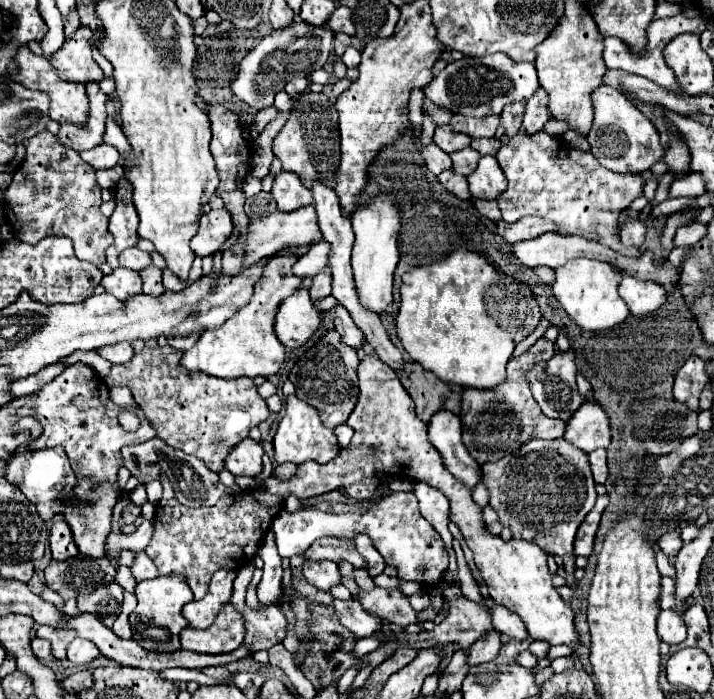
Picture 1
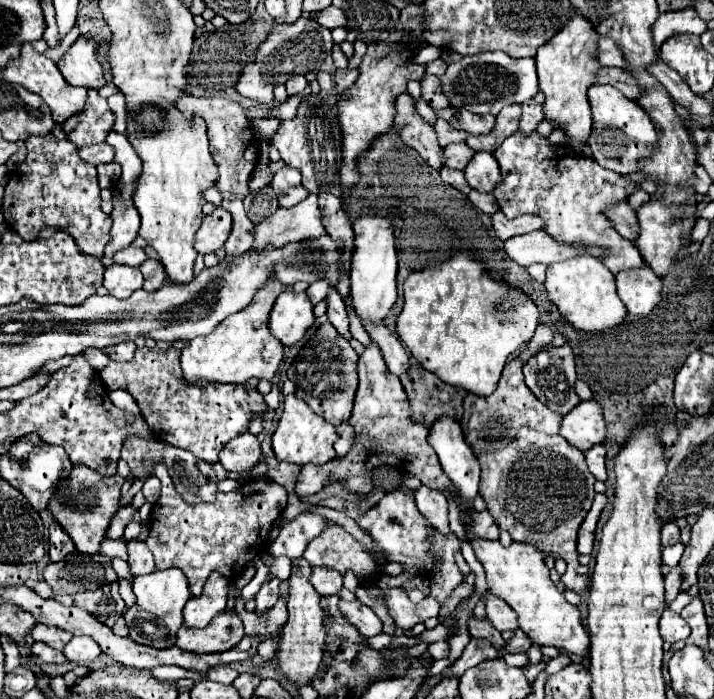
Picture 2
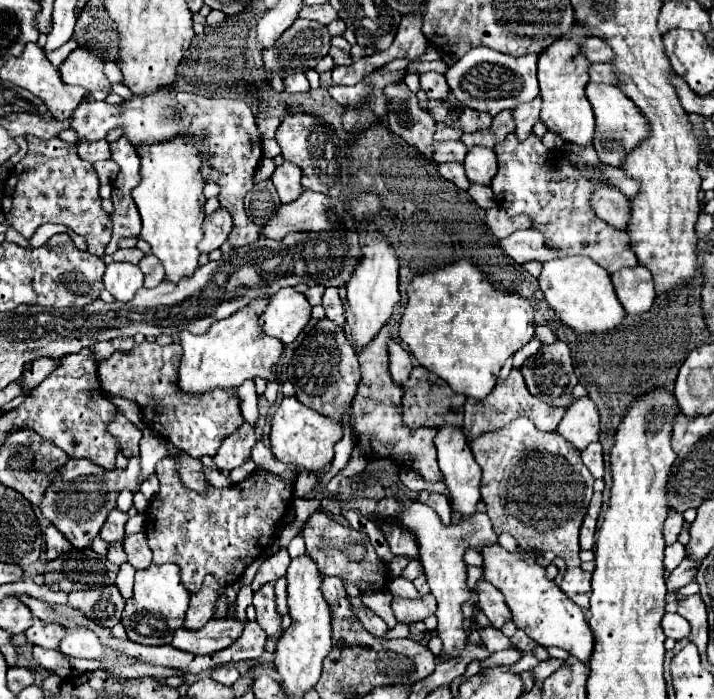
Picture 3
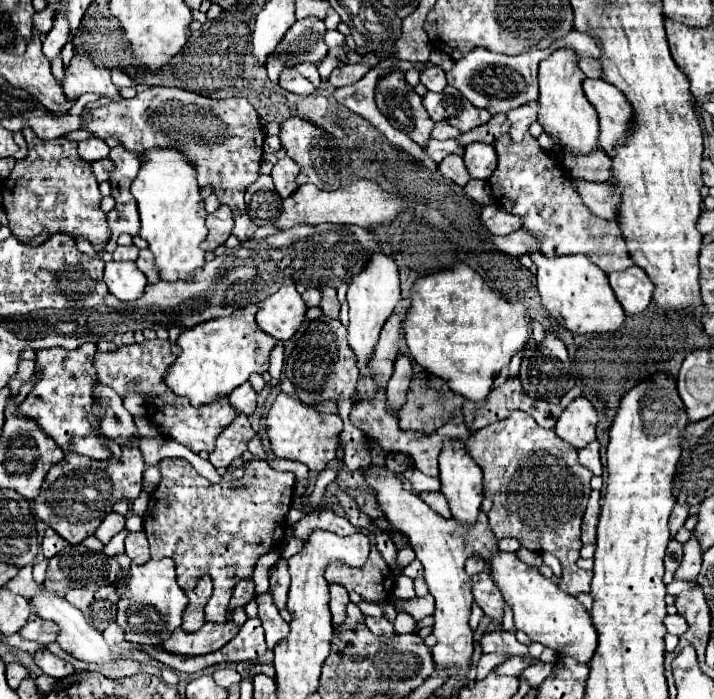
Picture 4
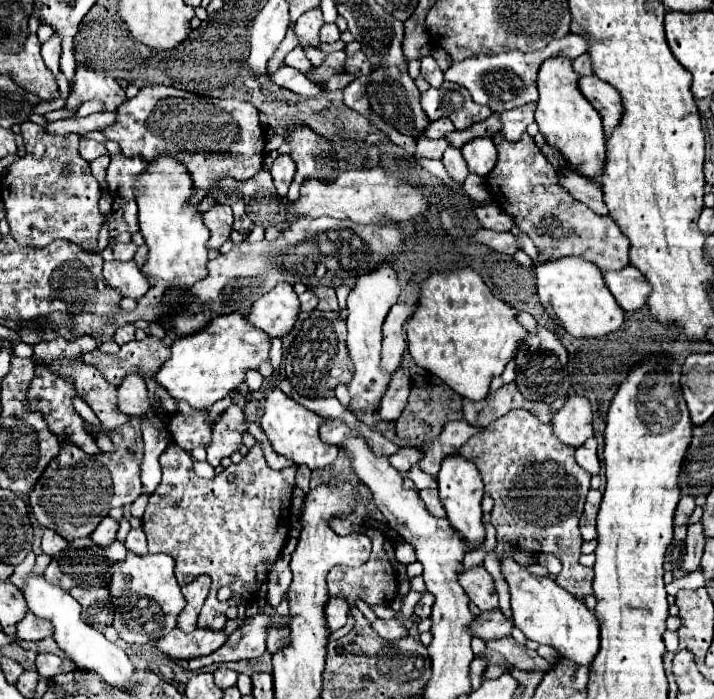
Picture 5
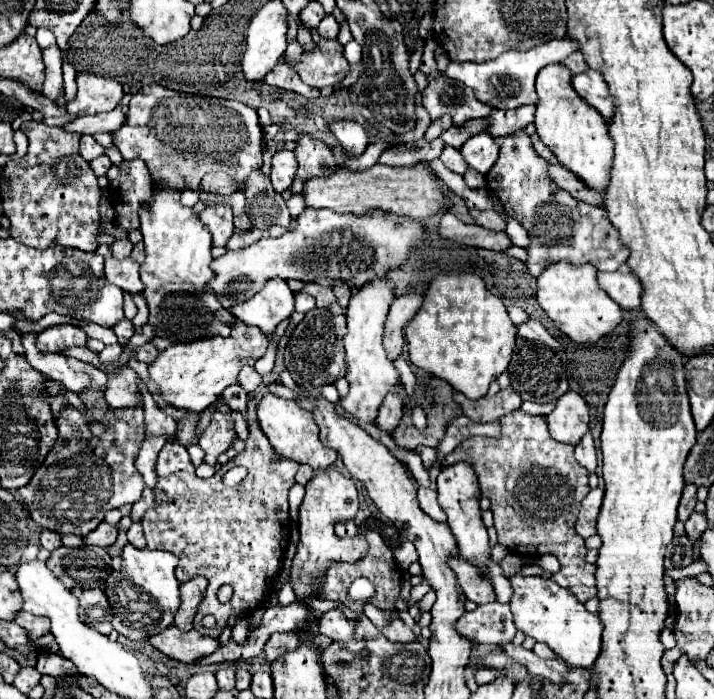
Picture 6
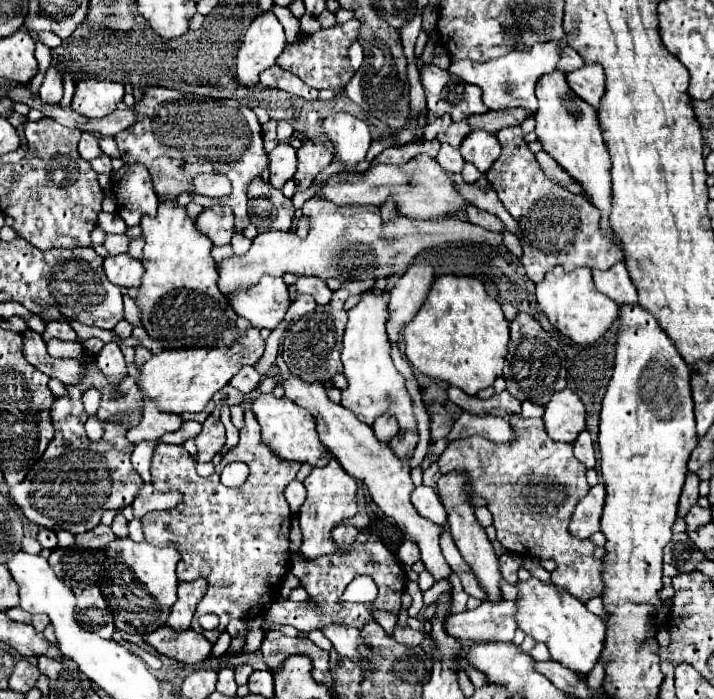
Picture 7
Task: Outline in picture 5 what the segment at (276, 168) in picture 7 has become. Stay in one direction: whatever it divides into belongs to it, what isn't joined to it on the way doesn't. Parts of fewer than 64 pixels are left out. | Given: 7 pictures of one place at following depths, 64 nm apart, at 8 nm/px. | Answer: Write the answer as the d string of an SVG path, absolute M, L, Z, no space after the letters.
M286 154L286 156L278 156L274 160L274 166L270 170L272 178L274 178L274 186L278 190L278 194L284 198L288 194L288 188L292 184L292 178L294 178L294 172L296 172L296 164L294 160Z

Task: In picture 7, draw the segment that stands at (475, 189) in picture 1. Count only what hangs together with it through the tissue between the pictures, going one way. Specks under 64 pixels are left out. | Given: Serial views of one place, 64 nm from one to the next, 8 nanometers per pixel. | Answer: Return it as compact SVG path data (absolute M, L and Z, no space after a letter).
M474 130L460 146L460 152L466 162L474 164L482 174L496 162L500 156L500 144L496 136L484 132L484 130Z

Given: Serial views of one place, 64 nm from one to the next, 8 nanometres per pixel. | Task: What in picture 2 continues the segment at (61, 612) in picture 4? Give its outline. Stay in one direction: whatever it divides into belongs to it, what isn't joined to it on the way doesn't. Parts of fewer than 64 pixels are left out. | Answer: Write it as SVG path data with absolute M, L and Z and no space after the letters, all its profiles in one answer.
M74 636L64 648L64 656L76 664L92 662L98 656L98 652L100 646L90 636Z

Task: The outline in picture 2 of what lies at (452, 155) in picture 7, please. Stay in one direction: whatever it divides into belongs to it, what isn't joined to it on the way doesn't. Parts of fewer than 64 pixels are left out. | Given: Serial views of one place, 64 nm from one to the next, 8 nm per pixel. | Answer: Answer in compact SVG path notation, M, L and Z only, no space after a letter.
M442 168L440 170L440 178L442 178L442 182L444 184L448 184L448 186L454 186L456 190L460 190L462 194L470 194L470 186L468 186L468 182L464 180L464 172L456 172L456 170L452 170L452 168Z

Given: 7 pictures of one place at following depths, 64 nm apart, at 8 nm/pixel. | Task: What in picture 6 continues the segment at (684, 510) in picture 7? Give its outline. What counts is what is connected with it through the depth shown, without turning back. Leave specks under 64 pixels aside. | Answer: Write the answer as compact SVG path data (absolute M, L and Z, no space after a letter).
M686 486L682 492L680 506L678 506L678 520L686 522L690 514L694 512L694 506L696 506L696 486Z

